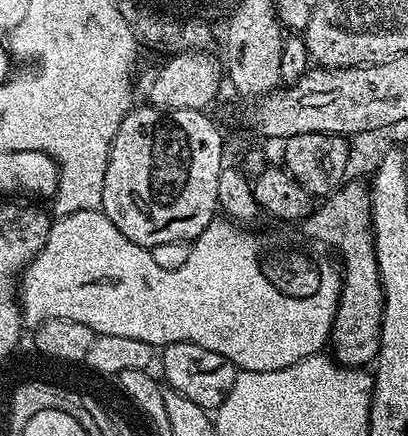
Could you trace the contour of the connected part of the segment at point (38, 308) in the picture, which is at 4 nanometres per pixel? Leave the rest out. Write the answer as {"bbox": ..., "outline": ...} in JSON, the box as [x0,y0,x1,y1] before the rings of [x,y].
{"bbox":[18,210,341,372],"outline":[[[83,210],[82,212],[74,212],[73,214],[57,217],[46,236],[46,244],[42,244],[40,251],[24,267],[22,277],[18,282],[18,301],[23,321],[27,325],[29,322],[32,328],[40,327],[44,322],[55,318],[77,321],[80,324],[88,325],[95,335],[131,336],[134,340],[142,340],[146,344],[153,346],[153,348],[163,348],[175,342],[202,344],[202,348],[210,348],[210,352],[218,352],[222,356],[226,356],[226,360],[230,360],[236,365],[237,371],[274,372],[282,368],[290,368],[290,364],[300,364],[302,360],[306,360],[311,354],[321,353],[329,345],[332,336],[332,325],[334,324],[334,316],[336,315],[338,300],[340,299],[341,275],[337,271],[335,274],[330,268],[325,269],[322,274],[322,284],[318,284],[311,292],[301,293],[304,295],[299,298],[296,295],[299,293],[289,292],[287,289],[264,282],[264,278],[260,278],[260,270],[256,270],[256,262],[253,261],[253,251],[246,242],[246,235],[237,237],[235,229],[231,225],[228,225],[230,227],[218,226],[213,224],[207,230],[203,230],[192,242],[190,257],[187,258],[186,264],[182,264],[182,268],[174,268],[174,272],[169,272],[168,269],[158,268],[158,264],[154,264],[154,256],[149,247],[134,244],[134,240],[122,236],[122,232],[118,232],[118,228],[114,228],[112,221],[100,210]]]}

